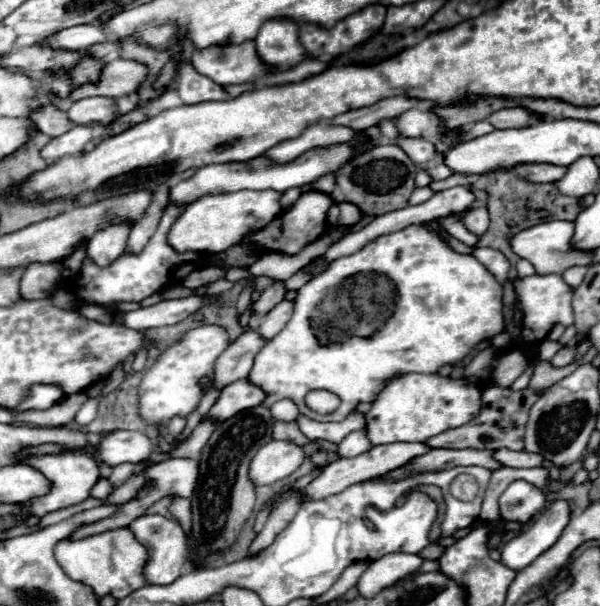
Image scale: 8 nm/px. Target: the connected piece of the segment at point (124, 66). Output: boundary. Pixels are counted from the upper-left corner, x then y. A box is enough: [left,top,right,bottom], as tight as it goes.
[48,58,146,110]

